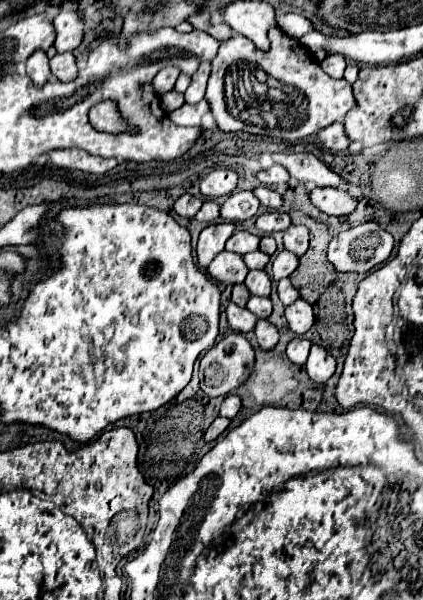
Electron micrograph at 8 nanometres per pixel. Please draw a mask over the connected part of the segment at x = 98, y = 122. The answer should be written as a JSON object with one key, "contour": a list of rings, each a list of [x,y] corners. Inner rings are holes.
{"contour":[[[107,99],[107,101],[101,101],[97,105],[93,105],[89,109],[89,123],[95,131],[101,131],[101,133],[113,133],[113,135],[119,135],[119,133],[137,133],[139,129],[125,123],[123,117],[119,115],[119,109],[117,109],[117,103]]]}

